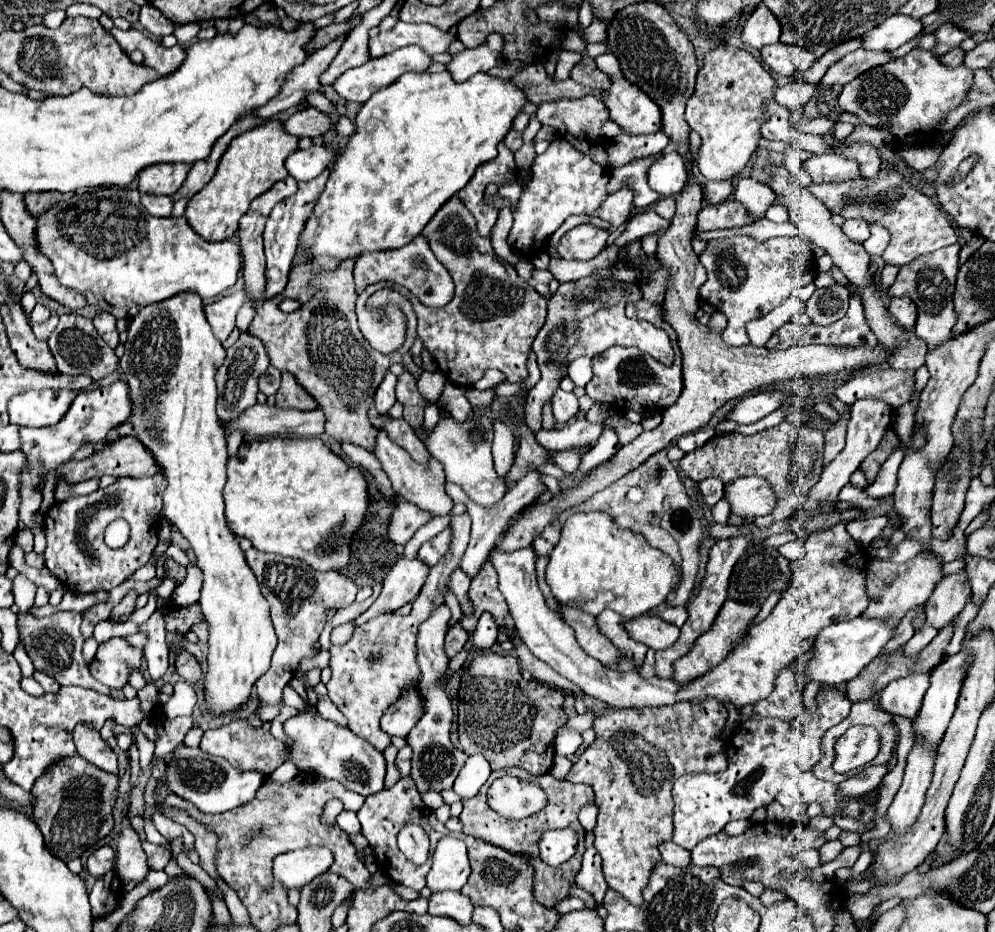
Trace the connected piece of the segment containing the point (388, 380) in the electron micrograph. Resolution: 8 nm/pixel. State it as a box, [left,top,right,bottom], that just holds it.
[375,372,397,414]

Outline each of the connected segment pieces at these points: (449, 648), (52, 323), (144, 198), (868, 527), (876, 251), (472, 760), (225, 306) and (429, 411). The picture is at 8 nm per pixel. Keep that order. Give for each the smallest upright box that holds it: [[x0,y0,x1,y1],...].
[[445,624,469,658],[29,316,57,341],[141,194,173,216],[847,516,889,548],[863,224,889,256],[453,754,491,800],[205,290,245,342],[423,404,439,434]]

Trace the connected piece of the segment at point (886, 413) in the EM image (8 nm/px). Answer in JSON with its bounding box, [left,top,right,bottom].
[807,400,891,502]

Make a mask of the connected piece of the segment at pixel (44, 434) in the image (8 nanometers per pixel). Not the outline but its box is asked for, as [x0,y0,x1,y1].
[19,380,131,554]

